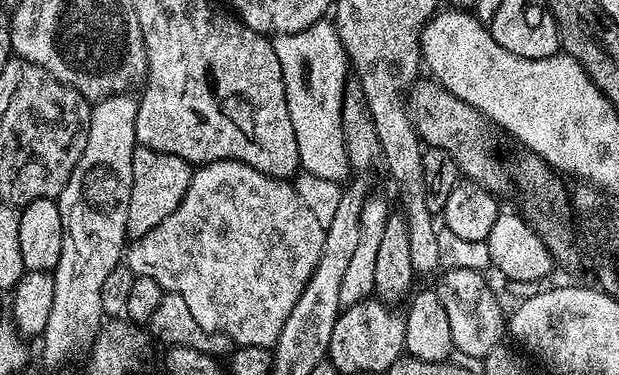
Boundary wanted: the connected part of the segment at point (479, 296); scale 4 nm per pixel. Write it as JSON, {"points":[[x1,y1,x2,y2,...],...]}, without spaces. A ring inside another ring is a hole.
{"points":[[468,268,446,269,439,277,439,285,433,291,441,298,445,314,449,317,449,330,453,334,455,351,484,358,495,347,502,345,505,338,505,312,499,305,493,289,487,285,486,275]]}

